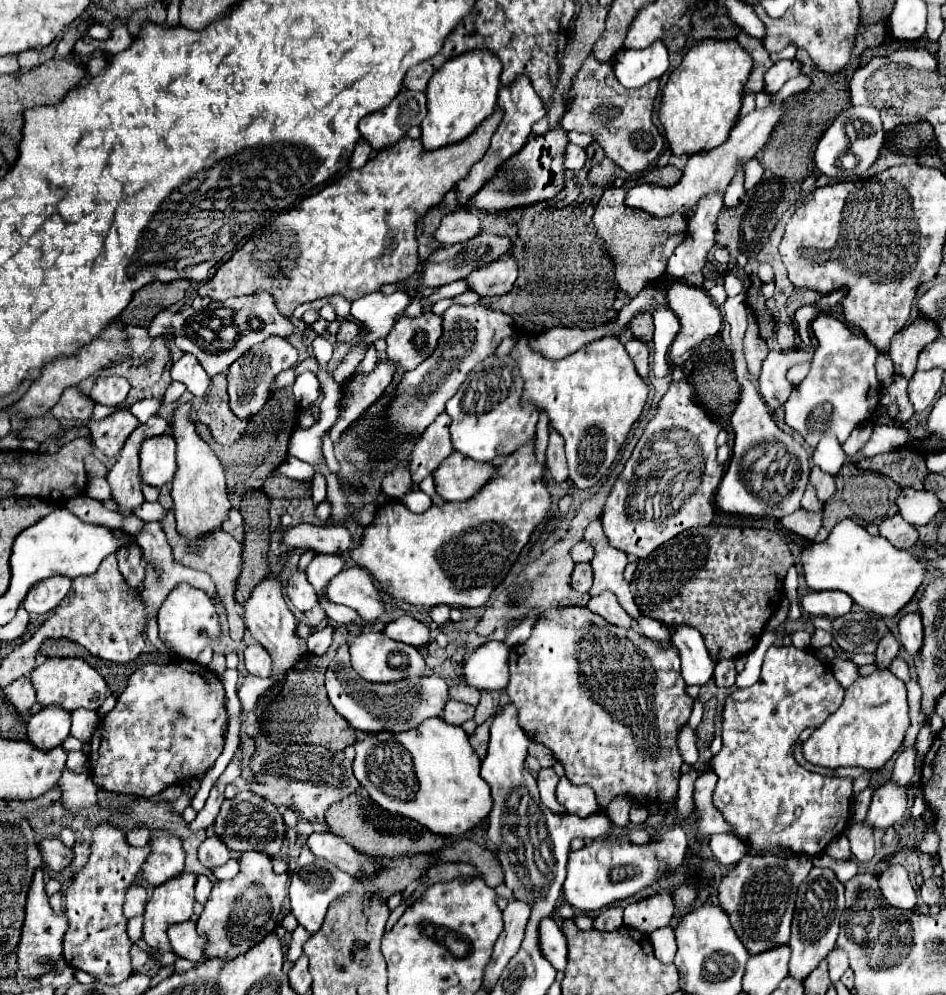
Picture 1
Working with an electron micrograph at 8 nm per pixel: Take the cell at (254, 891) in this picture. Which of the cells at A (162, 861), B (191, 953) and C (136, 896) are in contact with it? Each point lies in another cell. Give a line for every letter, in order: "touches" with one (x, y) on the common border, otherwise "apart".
A: apart
B: touches (202, 937)
C: apart

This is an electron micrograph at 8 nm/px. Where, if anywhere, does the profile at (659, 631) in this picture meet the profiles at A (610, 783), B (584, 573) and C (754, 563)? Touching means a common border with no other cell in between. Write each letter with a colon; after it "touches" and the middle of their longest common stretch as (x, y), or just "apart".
A: touches (655, 640)
B: apart
C: touches (656, 619)

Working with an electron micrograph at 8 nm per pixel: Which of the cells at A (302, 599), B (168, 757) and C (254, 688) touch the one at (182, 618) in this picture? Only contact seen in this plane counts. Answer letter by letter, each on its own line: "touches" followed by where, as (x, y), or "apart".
A: apart
B: touches (185, 660)
C: apart

